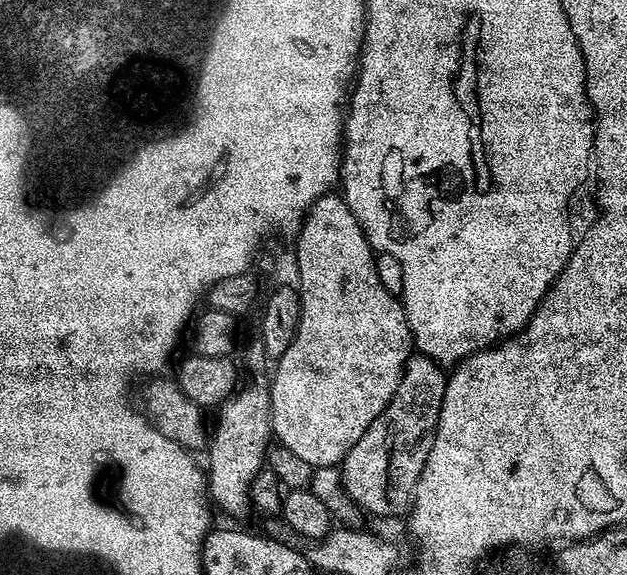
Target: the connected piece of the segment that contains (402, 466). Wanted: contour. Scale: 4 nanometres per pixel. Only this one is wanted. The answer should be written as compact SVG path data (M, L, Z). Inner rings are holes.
M419 353L411 354L409 360L406 361L405 371L402 373L400 386L396 389L395 395L393 395L392 399L389 401L388 407L376 417L371 427L368 427L368 431L360 437L357 443L352 447L352 451L348 451L348 455L342 460L340 468L342 470L343 487L347 496L354 501L355 505L358 506L363 514L371 513L374 517L398 517L401 513L403 516L403 514L409 510L412 504L414 488L420 479L420 471L424 471L426 460L428 459L428 451L432 451L432 443L435 439L435 429L438 426L439 411L443 403L444 391L446 390L446 379L447 374L445 373L443 366L439 365L438 362Z

